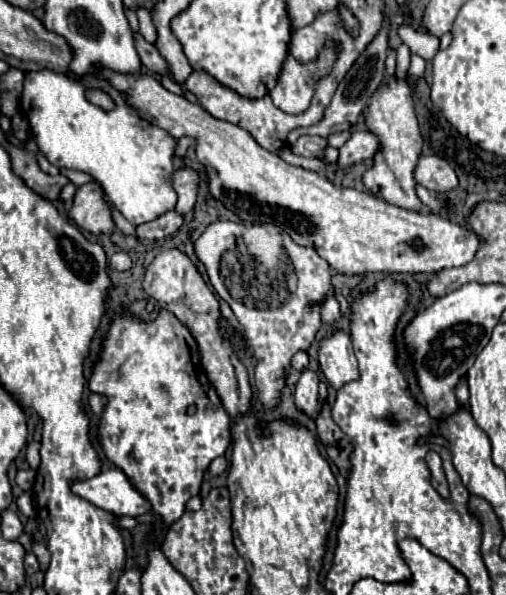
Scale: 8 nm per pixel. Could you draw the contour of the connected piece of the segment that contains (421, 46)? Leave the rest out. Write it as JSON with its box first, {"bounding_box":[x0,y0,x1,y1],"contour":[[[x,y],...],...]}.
{"bounding_box":[399,25,439,61],"contour":[[[401,25],[399,27],[399,35],[403,39],[403,43],[419,57],[423,57],[425,61],[431,61],[439,49],[439,39],[433,35],[425,35],[419,33],[415,29],[411,29],[409,25]]]}

